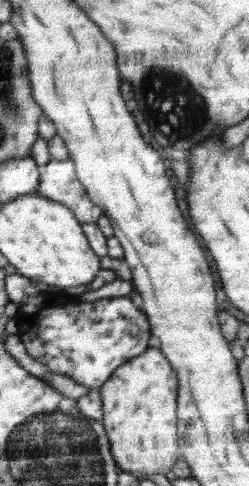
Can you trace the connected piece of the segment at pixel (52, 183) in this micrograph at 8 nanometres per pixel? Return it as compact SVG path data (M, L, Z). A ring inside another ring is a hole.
M51 159L42 169L37 193L60 202L75 212L82 223L98 221L103 210L88 197L86 186L75 172L75 161Z

